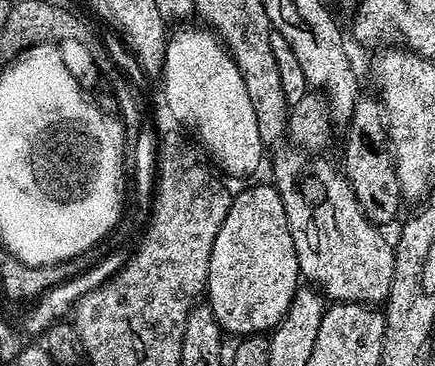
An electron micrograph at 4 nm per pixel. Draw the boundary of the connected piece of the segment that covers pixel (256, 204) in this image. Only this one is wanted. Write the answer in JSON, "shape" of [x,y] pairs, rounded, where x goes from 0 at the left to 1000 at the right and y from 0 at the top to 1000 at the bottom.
{"shape":[[[611,500],[611,505],[582,505],[575,516],[559,519],[554,530],[543,530],[522,577],[522,598],[513,598],[513,620],[503,620],[503,642],[494,642],[476,781],[476,828],[494,850],[494,872],[510,902],[520,913],[609,915],[634,899],[669,817],[685,795],[690,757],[678,664],[669,653],[660,609],[660,577],[634,514]]]}

